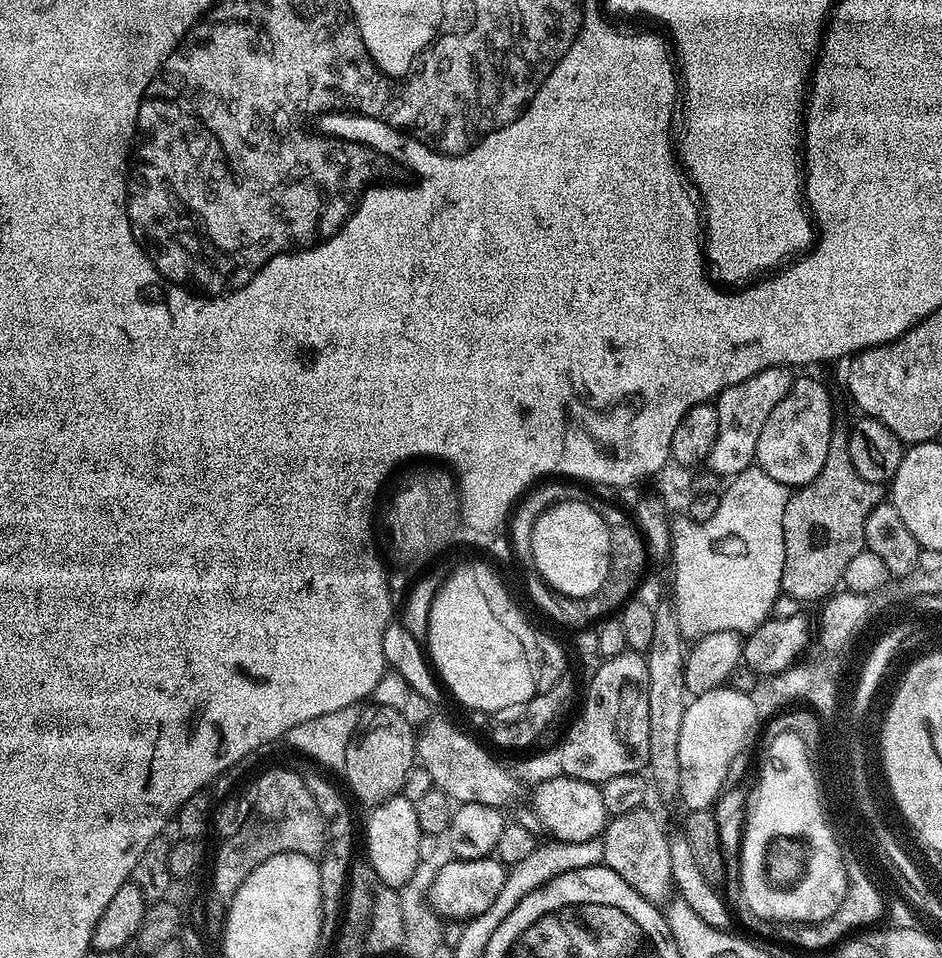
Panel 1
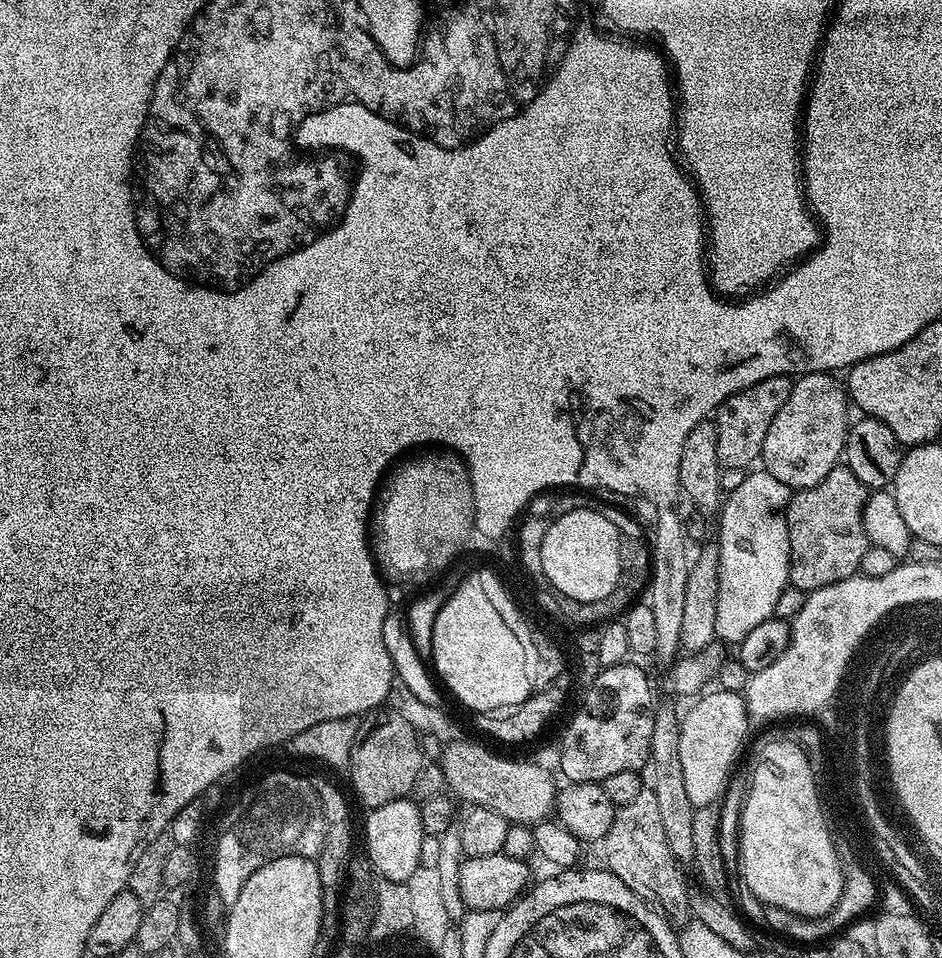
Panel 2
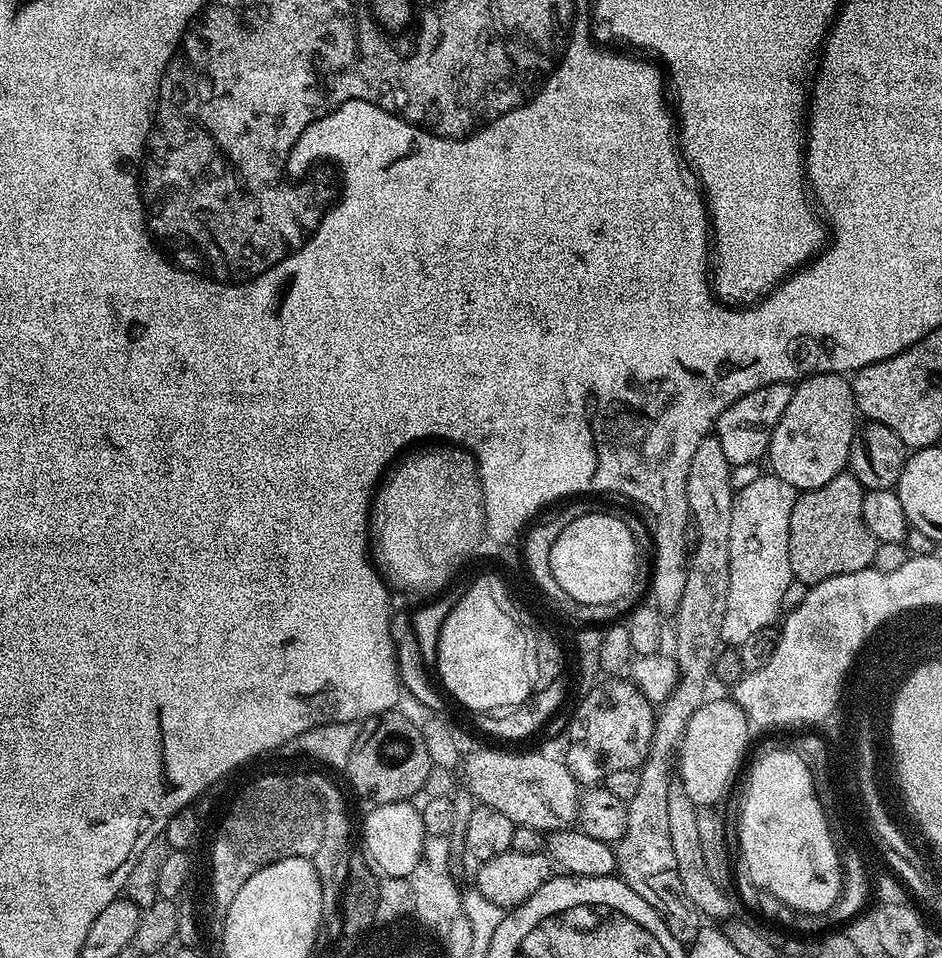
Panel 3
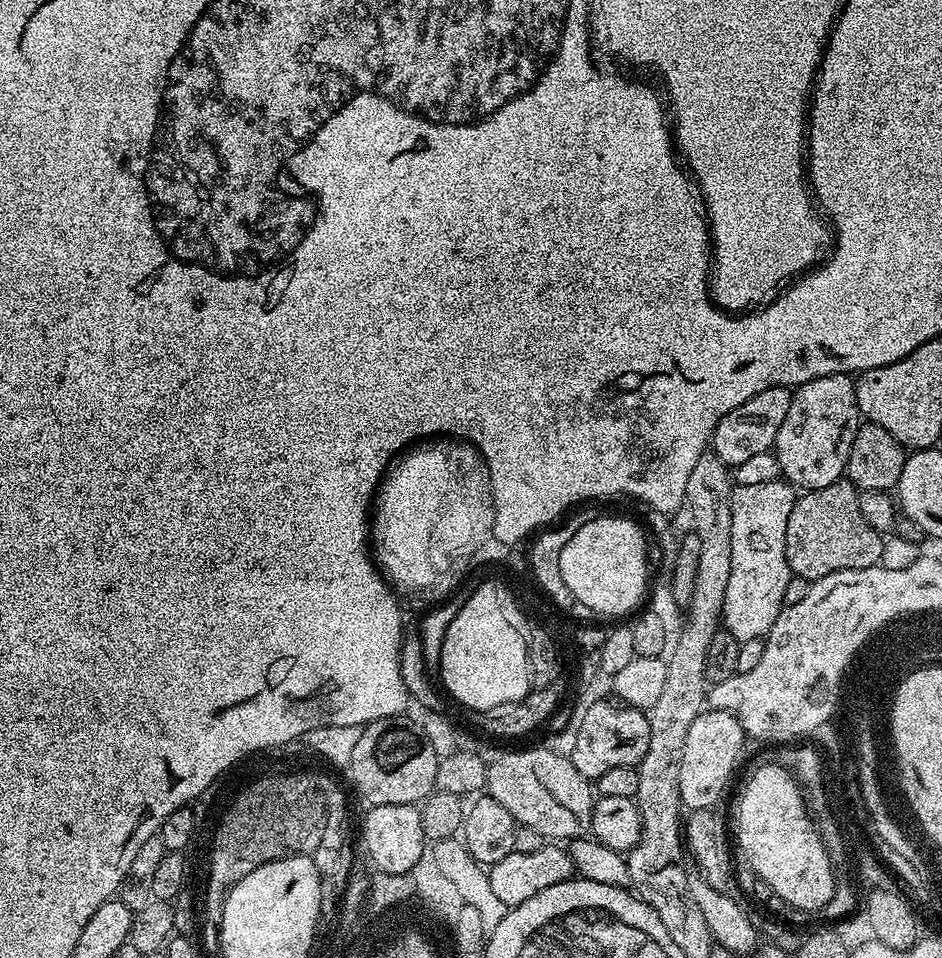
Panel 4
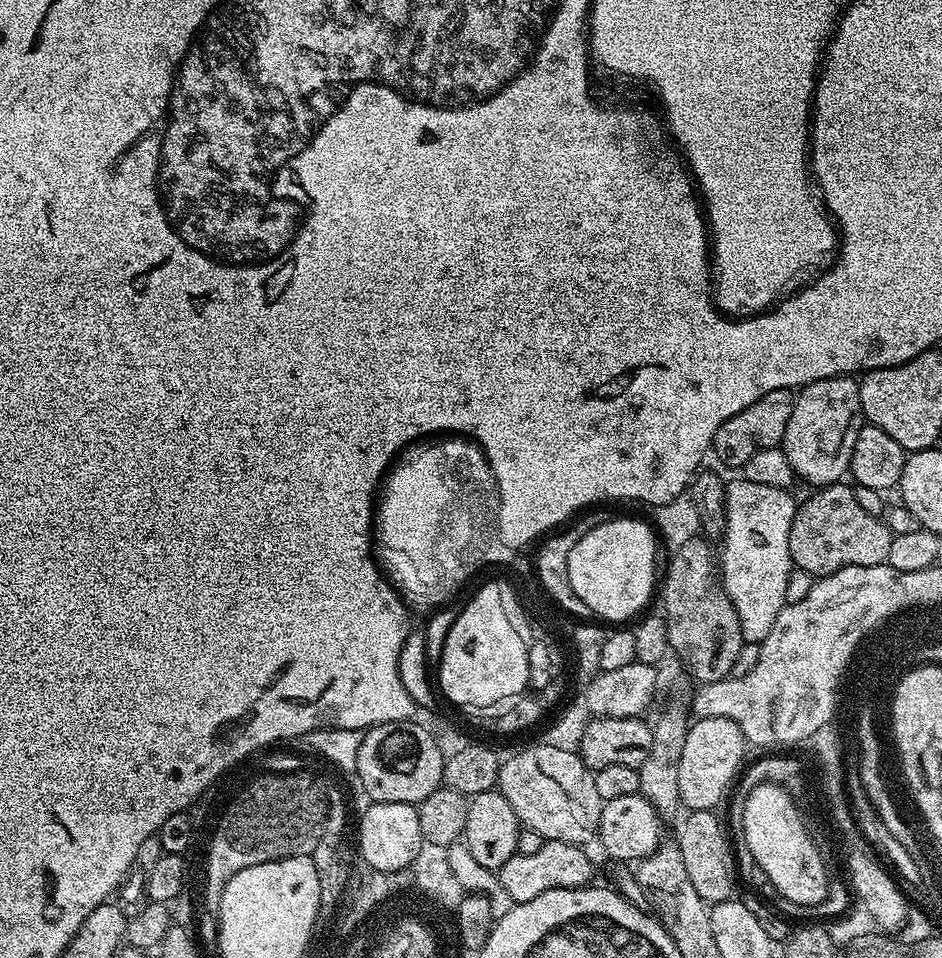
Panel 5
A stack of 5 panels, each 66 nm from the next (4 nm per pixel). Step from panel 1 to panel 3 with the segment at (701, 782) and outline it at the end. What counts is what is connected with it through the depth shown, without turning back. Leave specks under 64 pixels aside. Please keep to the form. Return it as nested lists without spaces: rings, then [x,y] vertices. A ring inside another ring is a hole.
[[[731,698],[712,699],[705,699],[703,706],[694,710],[678,753],[678,781],[697,806],[719,805],[719,800],[731,790],[748,748],[750,725],[746,714]]]

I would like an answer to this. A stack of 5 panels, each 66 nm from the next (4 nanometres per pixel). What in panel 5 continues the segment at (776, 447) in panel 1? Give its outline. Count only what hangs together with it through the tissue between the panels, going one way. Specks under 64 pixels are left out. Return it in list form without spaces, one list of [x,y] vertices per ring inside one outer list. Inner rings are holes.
[[[851,375],[822,378],[813,384],[803,385],[795,393],[794,410],[790,414],[790,422],[786,422],[786,434],[782,445],[786,460],[792,471],[801,480],[811,486],[823,486],[843,481],[849,475],[850,454],[854,450],[854,441],[858,439],[858,430],[866,423],[862,410],[859,383]]]

